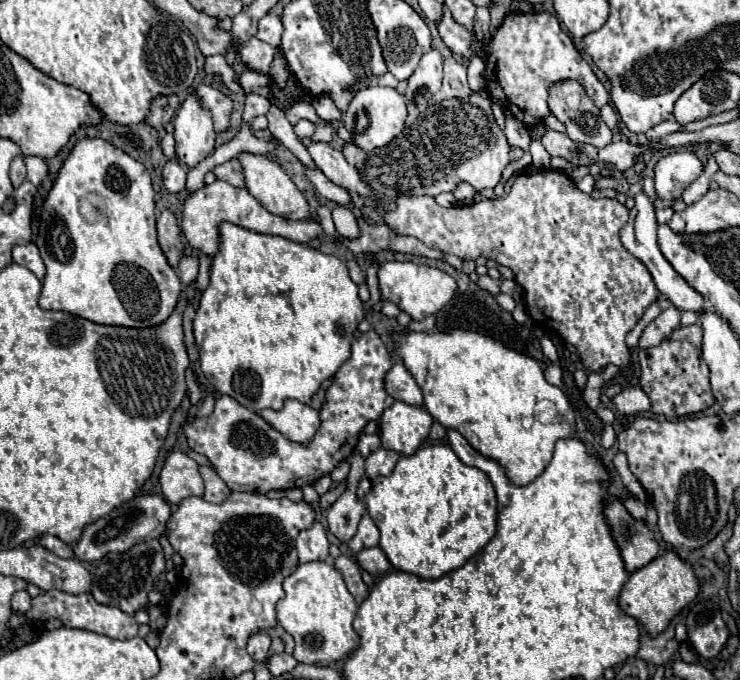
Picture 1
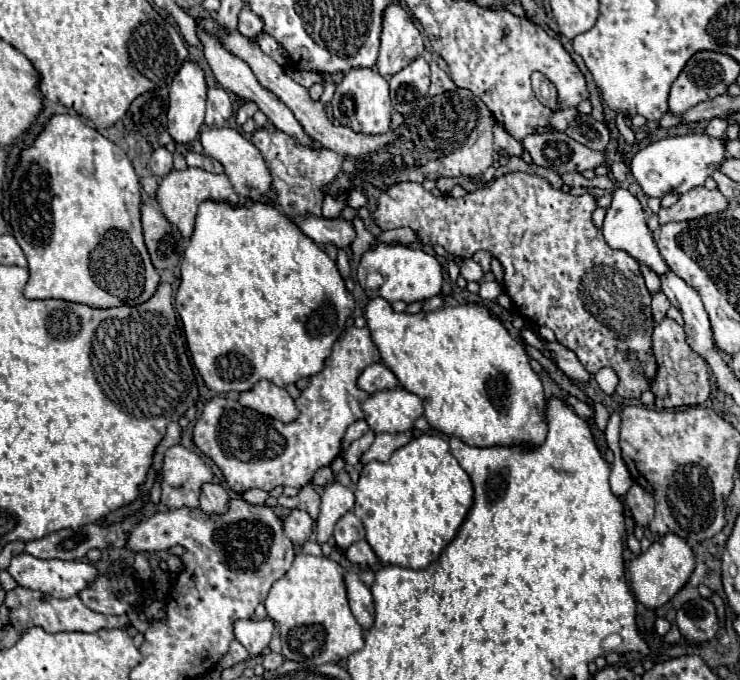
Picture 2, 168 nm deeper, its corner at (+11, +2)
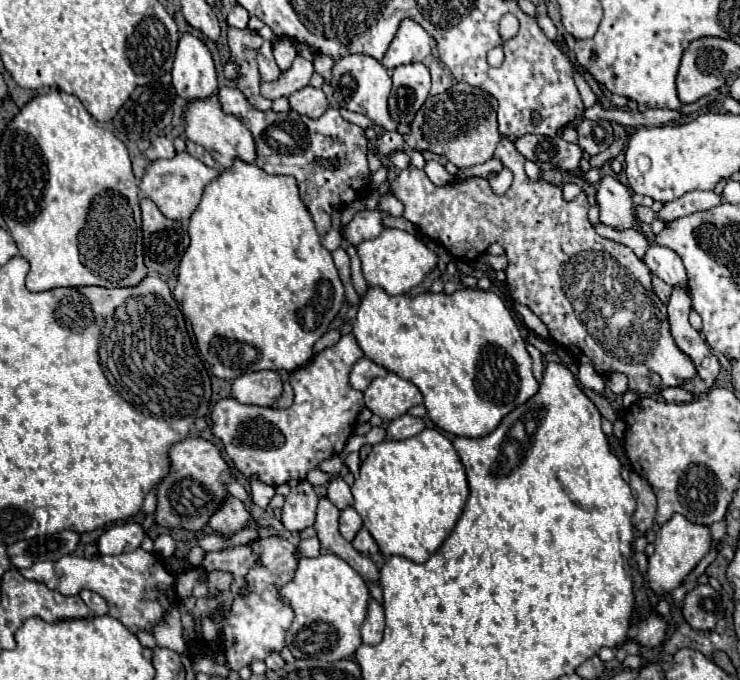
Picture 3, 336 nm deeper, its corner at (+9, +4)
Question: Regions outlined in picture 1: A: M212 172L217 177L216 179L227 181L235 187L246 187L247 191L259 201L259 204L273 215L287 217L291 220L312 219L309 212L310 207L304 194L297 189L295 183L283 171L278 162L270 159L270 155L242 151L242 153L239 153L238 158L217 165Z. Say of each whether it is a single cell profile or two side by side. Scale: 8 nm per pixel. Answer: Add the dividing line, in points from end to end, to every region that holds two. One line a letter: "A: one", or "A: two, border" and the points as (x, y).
A: two, border (238, 157), (242, 172), (245, 186)

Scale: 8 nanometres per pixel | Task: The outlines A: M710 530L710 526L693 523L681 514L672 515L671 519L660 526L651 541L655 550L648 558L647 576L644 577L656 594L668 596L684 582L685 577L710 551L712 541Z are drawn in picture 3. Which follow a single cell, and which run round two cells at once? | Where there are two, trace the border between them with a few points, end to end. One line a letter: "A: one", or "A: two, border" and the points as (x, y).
A: one

